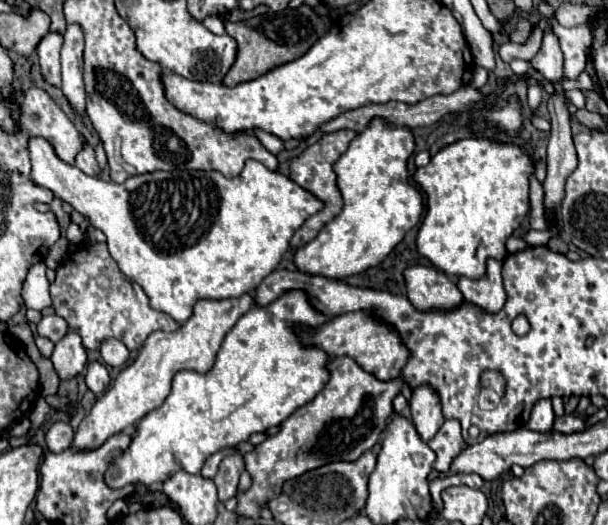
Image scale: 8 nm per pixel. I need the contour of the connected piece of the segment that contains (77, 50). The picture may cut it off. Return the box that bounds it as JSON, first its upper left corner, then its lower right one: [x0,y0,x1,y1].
[61,25,85,115]

